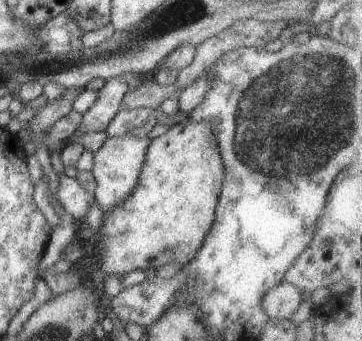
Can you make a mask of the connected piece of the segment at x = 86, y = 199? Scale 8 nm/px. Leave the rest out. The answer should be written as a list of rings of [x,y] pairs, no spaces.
[[[61,175],[59,185],[54,192],[60,202],[63,211],[67,211],[75,220],[83,218],[87,212],[87,206],[93,200],[90,195],[73,177]]]

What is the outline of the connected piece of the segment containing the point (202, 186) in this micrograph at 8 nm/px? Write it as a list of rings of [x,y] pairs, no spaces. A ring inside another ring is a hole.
[[[187,118],[186,122],[175,124],[155,137],[145,149],[138,179],[130,195],[115,209],[103,213],[101,238],[98,242],[89,241],[91,252],[99,262],[99,270],[104,275],[113,275],[120,279],[132,270],[155,270],[163,264],[186,265],[195,256],[211,228],[222,178],[222,160],[212,130],[206,122]]]

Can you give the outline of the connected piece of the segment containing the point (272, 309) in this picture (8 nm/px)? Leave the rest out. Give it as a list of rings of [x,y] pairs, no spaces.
[[[281,281],[262,296],[262,309],[269,319],[288,320],[301,301],[301,291]]]

